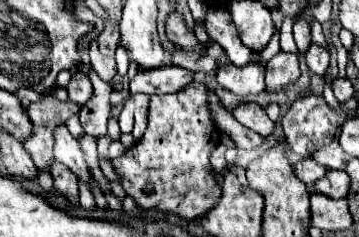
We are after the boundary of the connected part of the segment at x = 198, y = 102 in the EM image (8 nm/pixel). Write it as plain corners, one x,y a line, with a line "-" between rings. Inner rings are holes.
194,81
192,85
188,85
186,89
178,93
150,97
148,127
146,127
144,137
132,149
128,149
120,159
112,161
116,173
122,179
122,187
142,211
176,213
178,217
186,221
194,221
202,217
202,213
206,213
220,199
222,191
216,187
214,173
210,171
212,169
210,153
220,143
220,135
218,135
218,127
212,125
208,93
210,89
206,85

